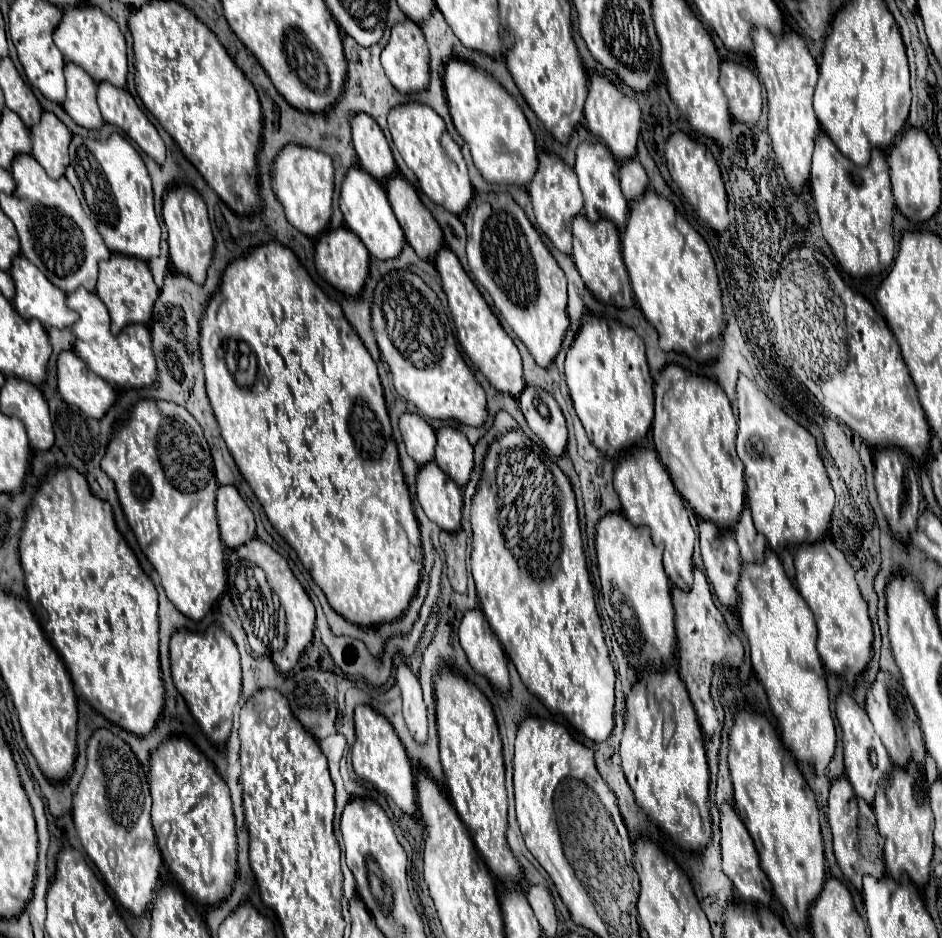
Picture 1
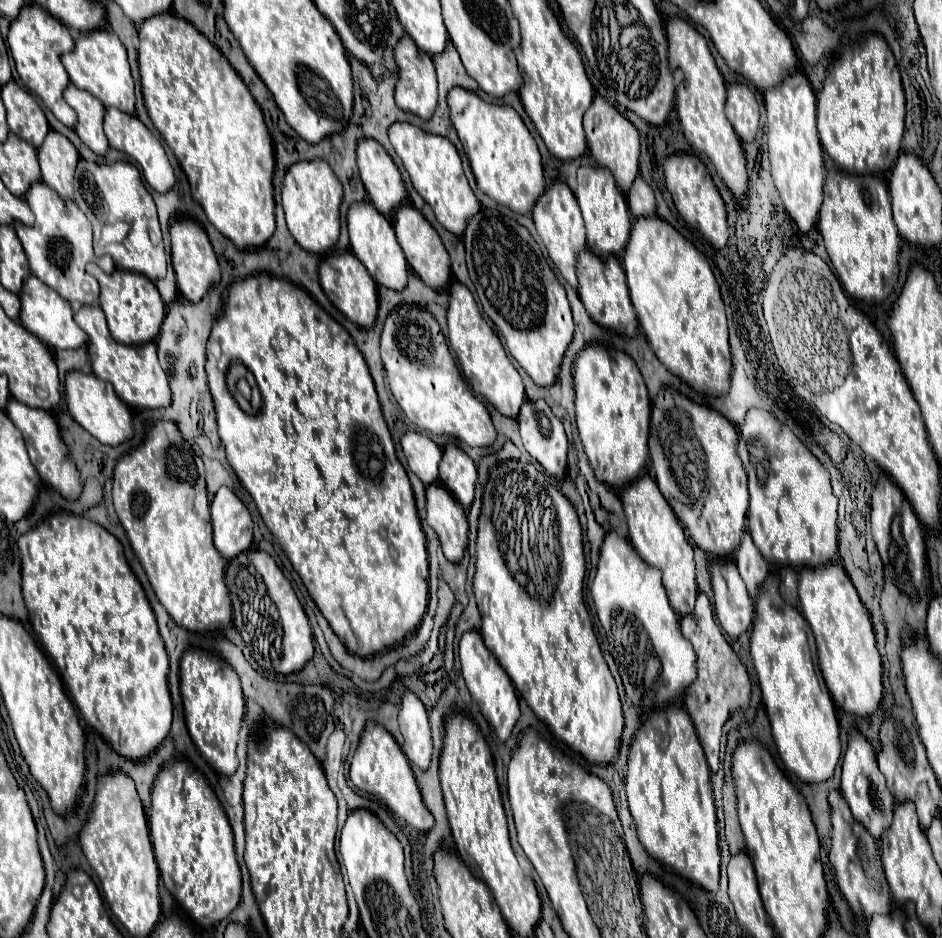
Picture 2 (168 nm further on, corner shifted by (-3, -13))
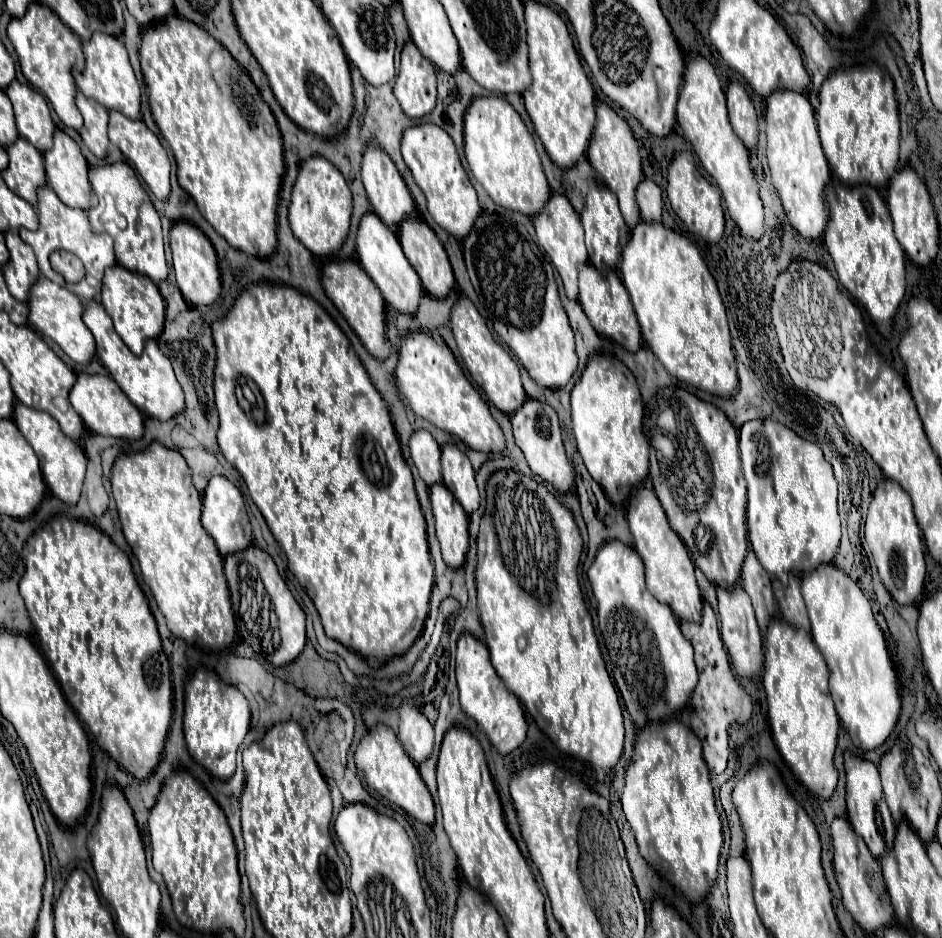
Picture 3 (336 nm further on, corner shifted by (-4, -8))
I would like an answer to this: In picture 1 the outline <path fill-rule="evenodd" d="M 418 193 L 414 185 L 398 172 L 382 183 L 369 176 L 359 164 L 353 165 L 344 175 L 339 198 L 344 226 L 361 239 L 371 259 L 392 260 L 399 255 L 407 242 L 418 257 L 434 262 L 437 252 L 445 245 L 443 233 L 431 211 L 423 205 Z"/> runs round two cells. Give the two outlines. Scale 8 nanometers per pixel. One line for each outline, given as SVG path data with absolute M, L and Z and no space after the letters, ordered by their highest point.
M356 164L346 171L340 195L339 207L343 213L344 226L347 226L353 234L357 235L357 238L361 239L371 259L392 260L396 258L406 243L405 234L387 200L383 183L369 176L363 167Z
M395 172L394 175L388 177L386 182L383 183L384 190L386 191L387 200L397 217L399 225L405 234L405 240L411 247L413 247L417 256L426 261L434 262L435 256L439 249L445 244L443 243L443 233L440 225L433 218L431 211L423 205L419 191L414 188L414 185L409 183L402 175Z

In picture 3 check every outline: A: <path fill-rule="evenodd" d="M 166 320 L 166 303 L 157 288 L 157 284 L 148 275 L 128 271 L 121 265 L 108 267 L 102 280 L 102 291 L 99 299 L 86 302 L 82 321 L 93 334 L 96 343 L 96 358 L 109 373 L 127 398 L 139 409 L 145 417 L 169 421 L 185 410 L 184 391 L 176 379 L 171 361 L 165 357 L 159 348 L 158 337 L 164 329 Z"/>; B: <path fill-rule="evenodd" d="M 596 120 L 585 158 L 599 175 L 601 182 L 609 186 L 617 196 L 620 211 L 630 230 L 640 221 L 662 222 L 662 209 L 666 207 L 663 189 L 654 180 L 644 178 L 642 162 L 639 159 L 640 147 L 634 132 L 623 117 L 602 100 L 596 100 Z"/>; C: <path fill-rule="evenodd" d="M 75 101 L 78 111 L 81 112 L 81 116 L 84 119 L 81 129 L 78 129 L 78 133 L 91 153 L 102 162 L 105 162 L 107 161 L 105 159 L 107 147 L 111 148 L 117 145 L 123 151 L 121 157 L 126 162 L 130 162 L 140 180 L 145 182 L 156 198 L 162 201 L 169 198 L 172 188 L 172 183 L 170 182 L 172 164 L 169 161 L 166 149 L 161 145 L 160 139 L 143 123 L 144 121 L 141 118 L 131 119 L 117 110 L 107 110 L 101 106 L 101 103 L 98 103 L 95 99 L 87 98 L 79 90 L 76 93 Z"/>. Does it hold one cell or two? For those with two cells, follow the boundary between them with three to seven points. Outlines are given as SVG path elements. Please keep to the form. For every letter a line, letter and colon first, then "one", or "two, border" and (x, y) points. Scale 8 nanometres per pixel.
A: two, border (99, 299), (113, 323), (114, 330), (134, 354), (140, 353), (149, 338), (157, 340)
B: two, border (643, 177), (635, 189), (635, 201), (641, 220)
C: two, border (108, 110), (107, 135), (111, 146)

